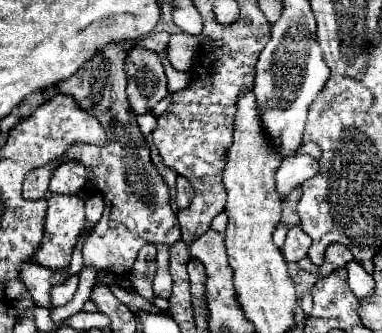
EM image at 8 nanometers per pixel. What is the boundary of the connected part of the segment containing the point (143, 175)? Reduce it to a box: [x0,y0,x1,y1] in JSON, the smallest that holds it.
[58,45,180,277]

